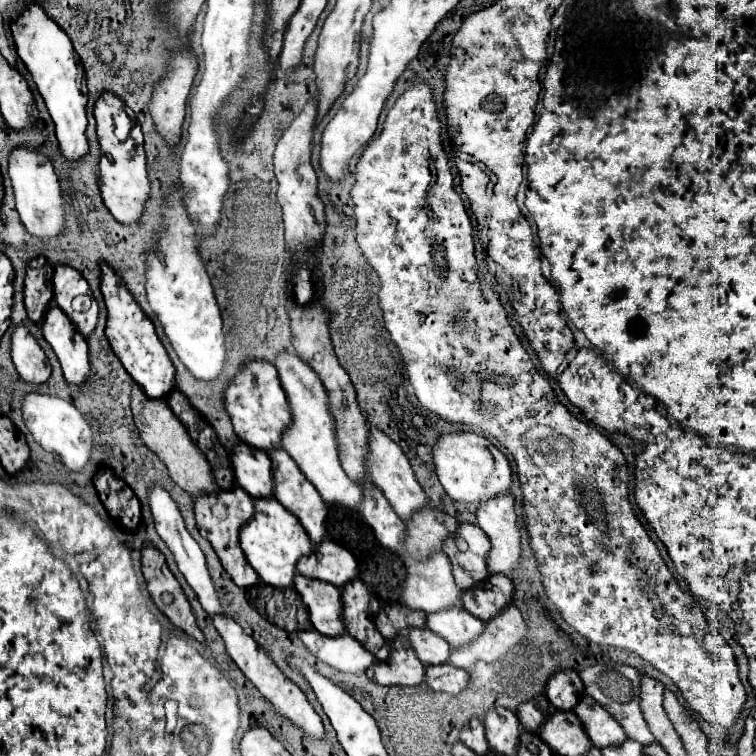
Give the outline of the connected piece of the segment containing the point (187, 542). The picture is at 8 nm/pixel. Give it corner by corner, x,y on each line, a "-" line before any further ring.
152,486
152,488
150,488
150,492
148,492
148,500
150,500
150,510
152,510
152,516
154,516
156,530
158,530
160,538
166,542
166,546
170,548
170,552
174,554
176,564
178,564
178,570
184,574
186,582
188,582
188,584
192,586
192,590
196,592
196,596
198,596
202,608
204,608
206,614
212,616
212,618
214,618
216,614
224,616
226,612
224,612
224,608
222,608
222,604
220,604
220,600
218,600
218,592
216,592
214,582
212,582
212,578
210,578
210,574
208,574
204,552
200,550
198,542
196,542
196,540
190,536
190,532
186,530
186,526
184,526
184,518
182,518
182,514
180,514
176,502
172,502
170,494
168,494
166,490
162,490
160,486

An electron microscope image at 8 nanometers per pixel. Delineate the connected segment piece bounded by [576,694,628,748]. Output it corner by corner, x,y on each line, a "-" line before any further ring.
588,694
580,698
582,702
576,706
576,714
584,724
584,730
588,732
588,738
596,748
606,746
618,746
628,740
624,728

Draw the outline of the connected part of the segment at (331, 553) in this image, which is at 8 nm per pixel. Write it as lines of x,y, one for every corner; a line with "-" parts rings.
328,538
320,546
316,546
316,554
302,558
296,568
306,578
322,580
338,588
344,588
358,576
358,564
354,556

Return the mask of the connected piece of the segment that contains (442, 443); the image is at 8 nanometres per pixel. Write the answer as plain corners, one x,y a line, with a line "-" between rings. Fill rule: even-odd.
464,432
464,434
444,434
432,450
434,466
440,484
446,494
462,504
480,504
498,494
510,494
512,490
512,470
506,456
490,444
484,436

